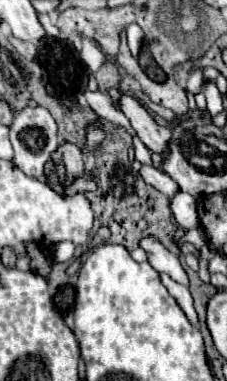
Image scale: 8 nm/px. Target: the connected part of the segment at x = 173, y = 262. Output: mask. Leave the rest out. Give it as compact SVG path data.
M146 235L140 239L140 247L146 251L148 255L148 263L156 269L156 271L164 271L168 273L174 281L188 285L188 277L186 271L180 265L178 255L170 253L158 239L154 239L154 235Z

